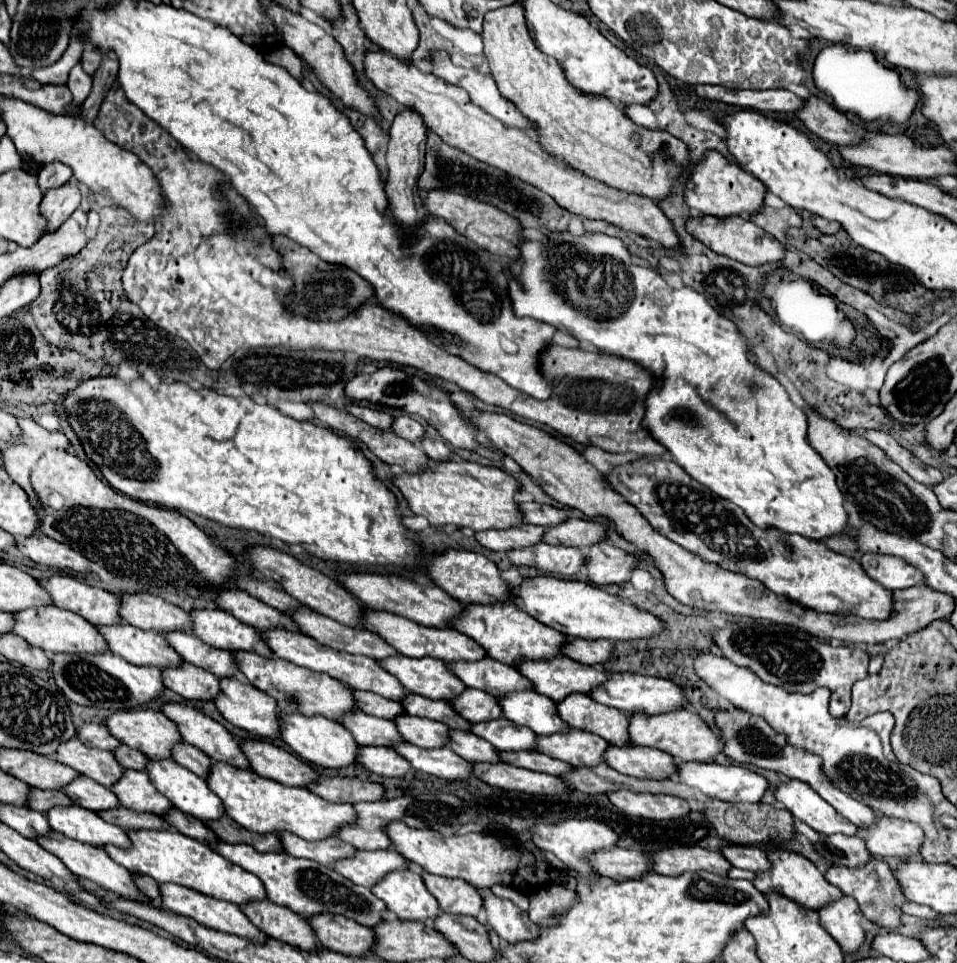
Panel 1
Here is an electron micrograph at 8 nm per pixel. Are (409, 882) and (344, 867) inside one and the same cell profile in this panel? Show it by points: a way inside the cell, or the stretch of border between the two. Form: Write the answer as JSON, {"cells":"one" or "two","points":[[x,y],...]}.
{"cells":"two","points":[[370,888],[372,888],[372,885],[375,885],[384,875],[390,874],[390,871],[409,868]]}

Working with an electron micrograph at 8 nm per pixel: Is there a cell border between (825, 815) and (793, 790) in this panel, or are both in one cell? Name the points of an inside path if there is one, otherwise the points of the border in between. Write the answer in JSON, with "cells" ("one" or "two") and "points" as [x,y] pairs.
{"cells":"one","points":[[822,809],[808,798]]}

